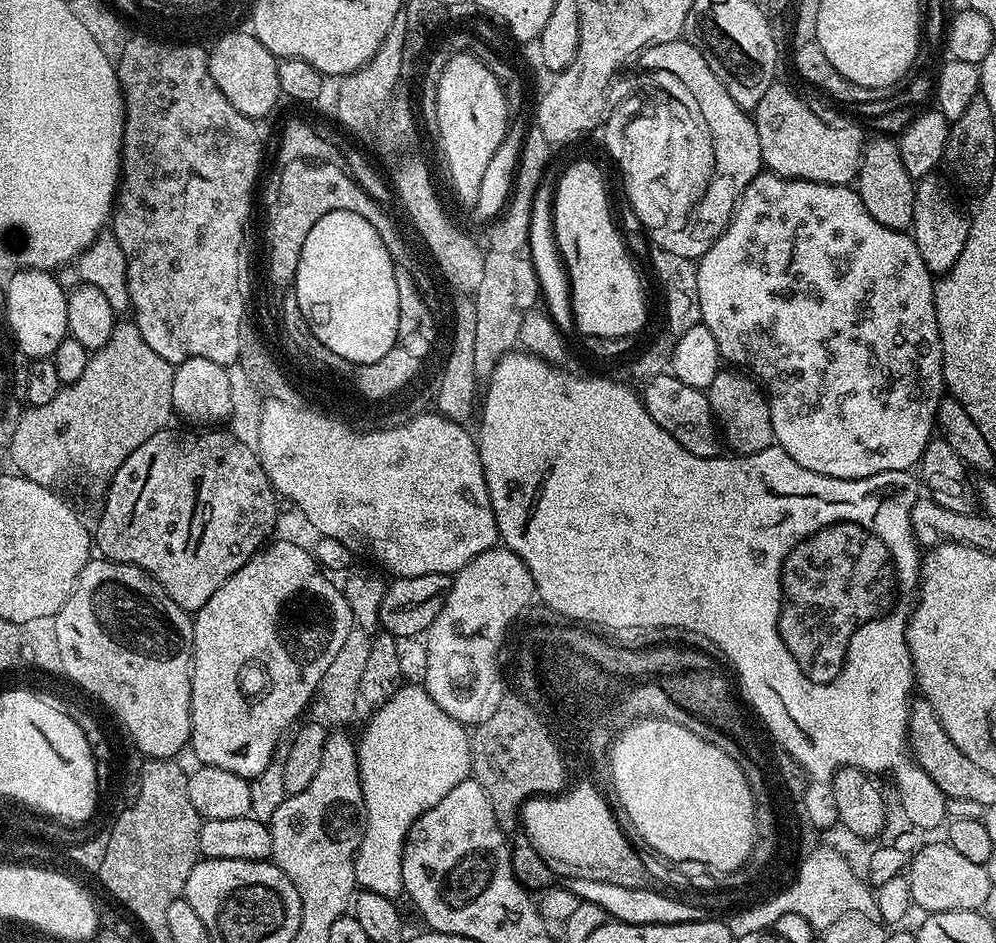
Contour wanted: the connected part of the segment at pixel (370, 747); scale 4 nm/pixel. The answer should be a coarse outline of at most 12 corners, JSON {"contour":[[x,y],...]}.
{"contour":[[399,687],[356,749],[356,882],[404,892],[413,822],[472,767],[470,732]]}

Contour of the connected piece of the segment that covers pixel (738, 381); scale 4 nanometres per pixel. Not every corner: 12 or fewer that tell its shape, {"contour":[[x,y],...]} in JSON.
{"contour":[[721,370],[706,391],[723,443],[773,447],[765,389]]}

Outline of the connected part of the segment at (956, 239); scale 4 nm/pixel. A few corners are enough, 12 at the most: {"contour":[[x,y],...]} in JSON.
{"contour":[[939,175],[916,185],[910,234],[933,274],[958,262],[969,217]]}

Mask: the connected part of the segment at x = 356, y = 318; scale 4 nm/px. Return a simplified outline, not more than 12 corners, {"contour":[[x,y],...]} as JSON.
{"contour":[[346,209],[302,246],[295,307],[350,363],[398,334],[396,265]]}

